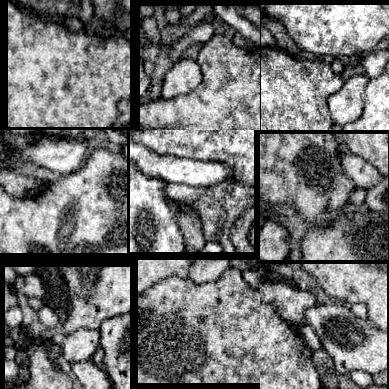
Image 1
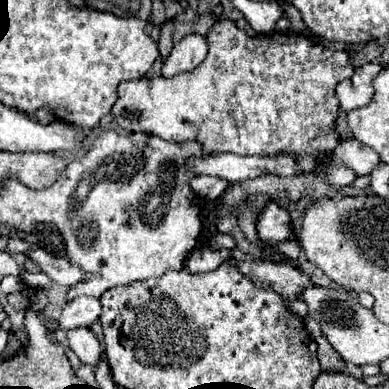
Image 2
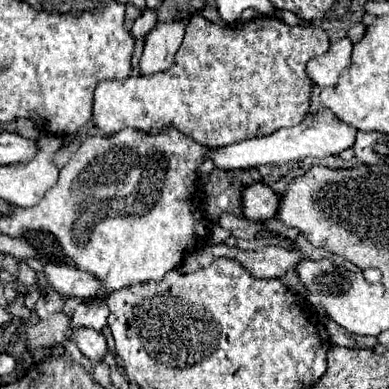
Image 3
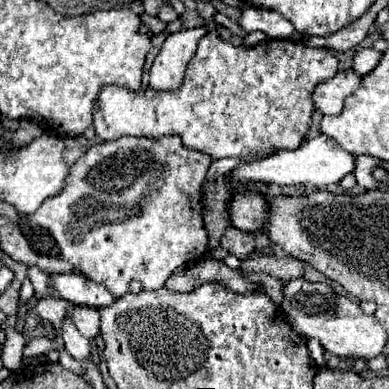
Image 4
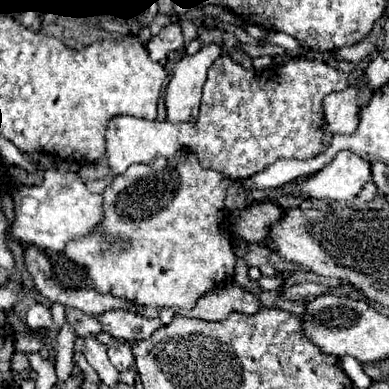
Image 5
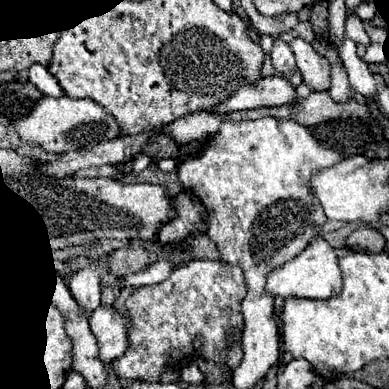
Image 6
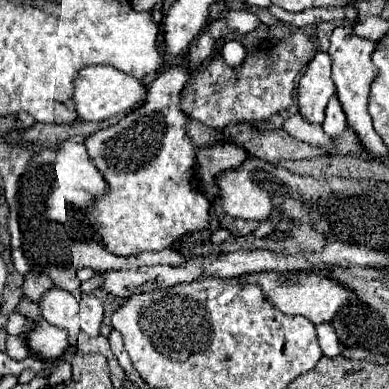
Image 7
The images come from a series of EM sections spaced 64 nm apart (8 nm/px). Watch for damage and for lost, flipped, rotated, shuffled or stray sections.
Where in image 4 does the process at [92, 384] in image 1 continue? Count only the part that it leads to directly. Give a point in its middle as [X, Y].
[80, 347]

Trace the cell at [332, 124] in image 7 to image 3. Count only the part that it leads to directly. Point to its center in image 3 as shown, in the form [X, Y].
[321, 135]

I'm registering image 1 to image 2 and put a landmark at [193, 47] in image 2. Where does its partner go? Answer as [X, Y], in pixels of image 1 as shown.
[188, 66]

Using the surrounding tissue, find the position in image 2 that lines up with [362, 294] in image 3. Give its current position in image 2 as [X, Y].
[357, 318]

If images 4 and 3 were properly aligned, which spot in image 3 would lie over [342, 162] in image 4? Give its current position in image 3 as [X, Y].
[337, 133]

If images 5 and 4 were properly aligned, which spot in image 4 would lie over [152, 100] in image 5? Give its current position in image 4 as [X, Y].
[138, 69]

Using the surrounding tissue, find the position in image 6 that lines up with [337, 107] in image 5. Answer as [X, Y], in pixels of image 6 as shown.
[110, 339]

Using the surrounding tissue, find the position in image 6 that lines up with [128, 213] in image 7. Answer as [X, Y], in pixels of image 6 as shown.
[267, 164]

